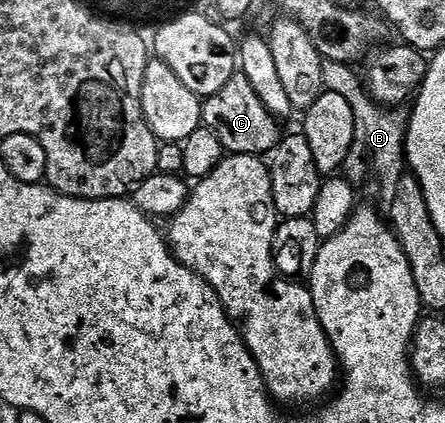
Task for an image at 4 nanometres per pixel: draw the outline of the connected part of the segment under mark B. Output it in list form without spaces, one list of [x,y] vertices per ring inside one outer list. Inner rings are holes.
[[[322,61],[322,87],[332,94],[340,94],[348,106],[352,106],[352,122],[354,123],[354,141],[348,150],[348,158],[344,165],[345,175],[355,185],[361,185],[361,180],[369,179],[378,188],[383,205],[389,206],[395,201],[396,190],[400,178],[407,171],[406,162],[406,125],[410,122],[411,109],[398,108],[389,112],[381,108],[372,97],[366,93],[360,77],[349,64]]]

